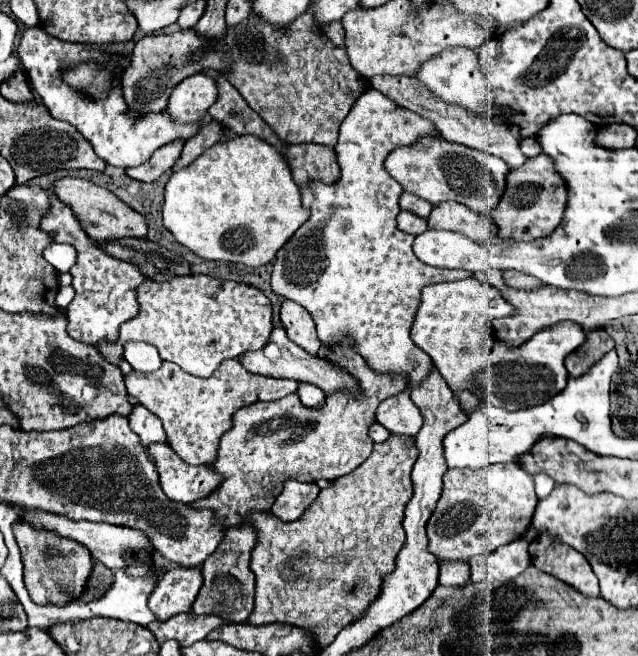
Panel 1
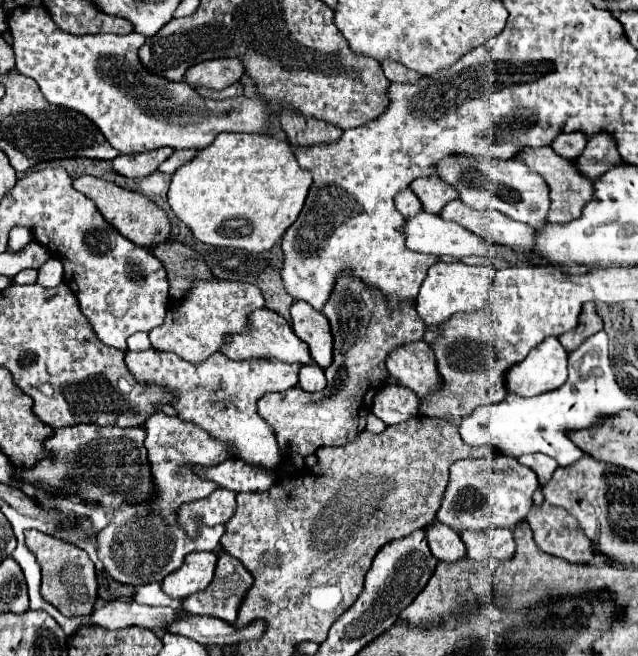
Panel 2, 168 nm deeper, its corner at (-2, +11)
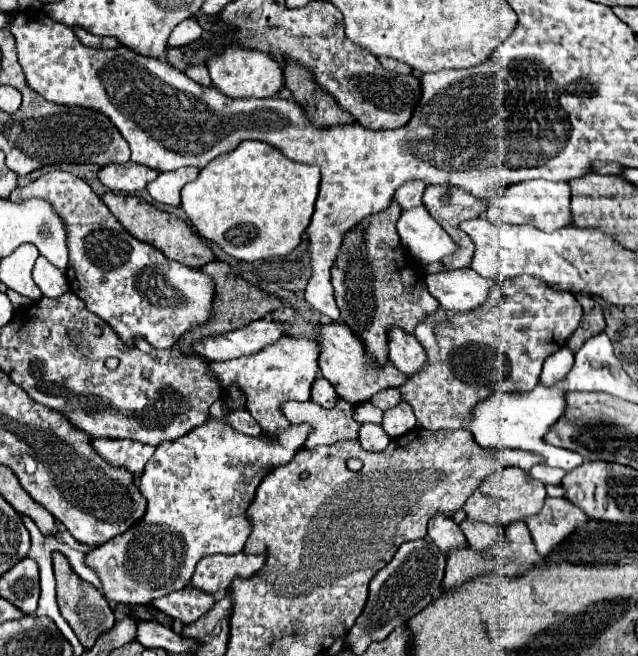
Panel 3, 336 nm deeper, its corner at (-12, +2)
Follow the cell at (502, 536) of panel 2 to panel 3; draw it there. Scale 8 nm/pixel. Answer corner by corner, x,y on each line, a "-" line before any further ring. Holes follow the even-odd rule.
468,518
460,524
460,530
464,532
466,542
470,546
474,546
476,550
492,548
500,538
500,526
492,526
492,524
484,524
484,522
472,522

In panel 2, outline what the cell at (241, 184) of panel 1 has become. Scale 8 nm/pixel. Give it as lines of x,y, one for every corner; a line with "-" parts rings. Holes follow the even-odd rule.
222,133
190,163
176,169
168,205
198,241
262,253
272,249
296,221
310,185
312,174
300,169
298,157
284,139
262,133

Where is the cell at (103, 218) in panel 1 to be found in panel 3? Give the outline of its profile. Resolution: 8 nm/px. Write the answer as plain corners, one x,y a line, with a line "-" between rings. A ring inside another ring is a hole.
108,192
102,196
104,204
110,208
110,212
116,216
116,220
122,222
122,226
138,240
144,240
146,244
156,246
160,252
164,252
170,260
176,260
184,266
190,268
200,268
206,266
208,262
214,262
216,256
210,250
210,246
206,242
200,240
200,236
196,236
192,232
192,228
178,218
176,214
170,212
162,212
158,208
154,208
152,204
148,204
144,198
140,196
130,196
130,194
116,194
116,192

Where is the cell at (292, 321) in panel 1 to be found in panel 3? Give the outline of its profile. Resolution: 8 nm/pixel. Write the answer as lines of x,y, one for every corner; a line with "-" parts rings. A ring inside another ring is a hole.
320,324
320,372
322,376
334,386
338,396
350,404
362,404
368,402
378,390
384,388
400,388
408,376
402,374
390,360
384,366
376,366
358,336
352,334
352,330
346,324

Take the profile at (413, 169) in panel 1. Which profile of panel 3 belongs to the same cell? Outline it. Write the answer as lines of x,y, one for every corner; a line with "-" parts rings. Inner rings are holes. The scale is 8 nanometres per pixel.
528,180
516,186
510,186
502,198
490,200
488,220
492,224
532,224
542,232
556,232
564,226
570,226
572,210
570,210
570,186
568,182
548,182
548,180

